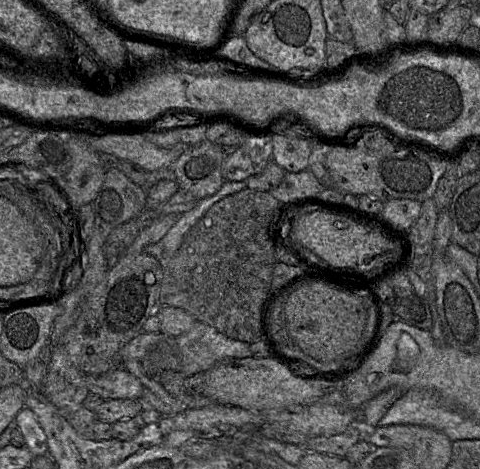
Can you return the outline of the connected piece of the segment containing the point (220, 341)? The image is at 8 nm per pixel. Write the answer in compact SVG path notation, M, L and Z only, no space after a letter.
M196 321L189 331L175 339L185 378L206 372L224 359L252 356L250 344L232 339L201 321Z

